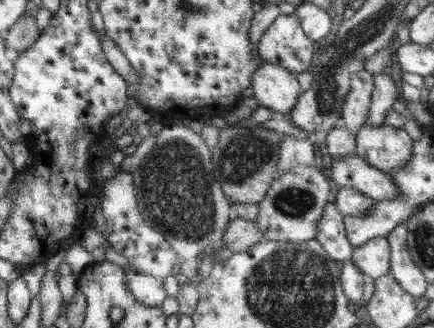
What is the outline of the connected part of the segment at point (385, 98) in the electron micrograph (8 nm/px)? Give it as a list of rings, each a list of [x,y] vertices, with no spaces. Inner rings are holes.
[[[381,72],[372,74],[372,78],[374,88],[365,125],[379,127],[379,125],[385,125],[385,115],[389,115],[393,111],[393,103],[398,99],[398,94],[391,75]]]

